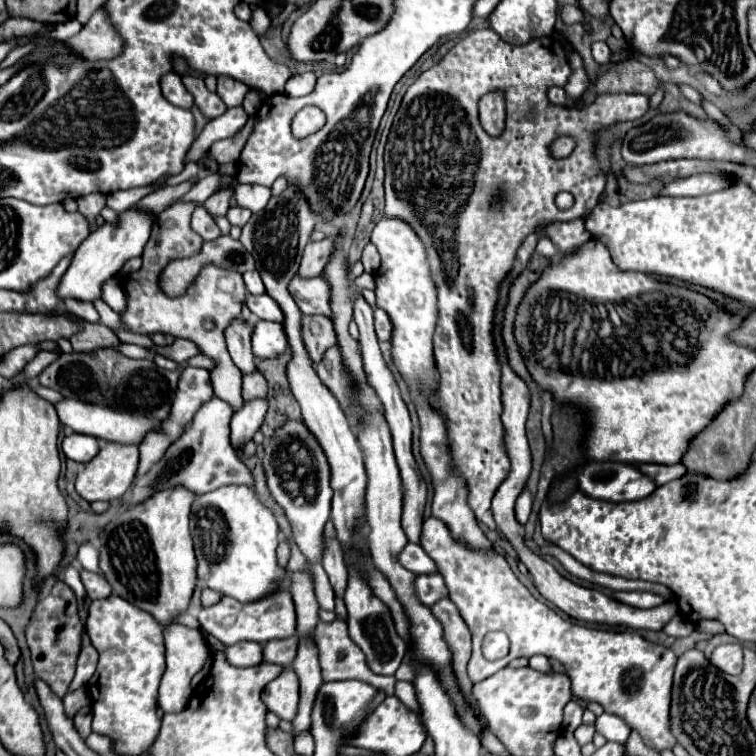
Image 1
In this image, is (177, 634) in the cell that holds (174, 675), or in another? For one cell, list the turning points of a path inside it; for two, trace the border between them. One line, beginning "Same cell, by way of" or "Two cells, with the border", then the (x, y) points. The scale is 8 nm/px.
Same cell, by way of (181, 668)

